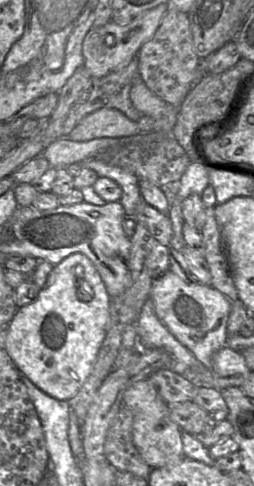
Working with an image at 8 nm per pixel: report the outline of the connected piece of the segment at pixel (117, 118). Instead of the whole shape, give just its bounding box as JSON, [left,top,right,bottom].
[70,108,140,141]

